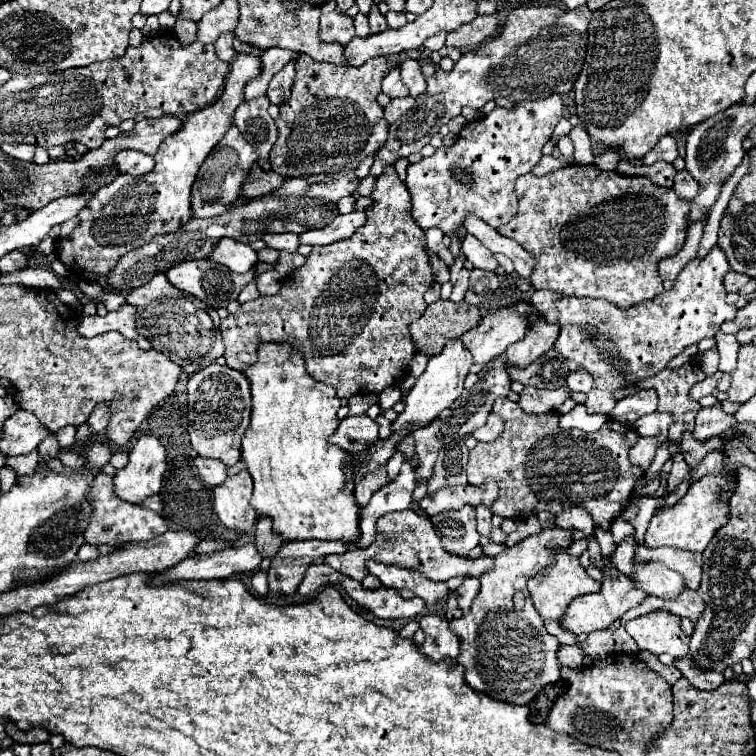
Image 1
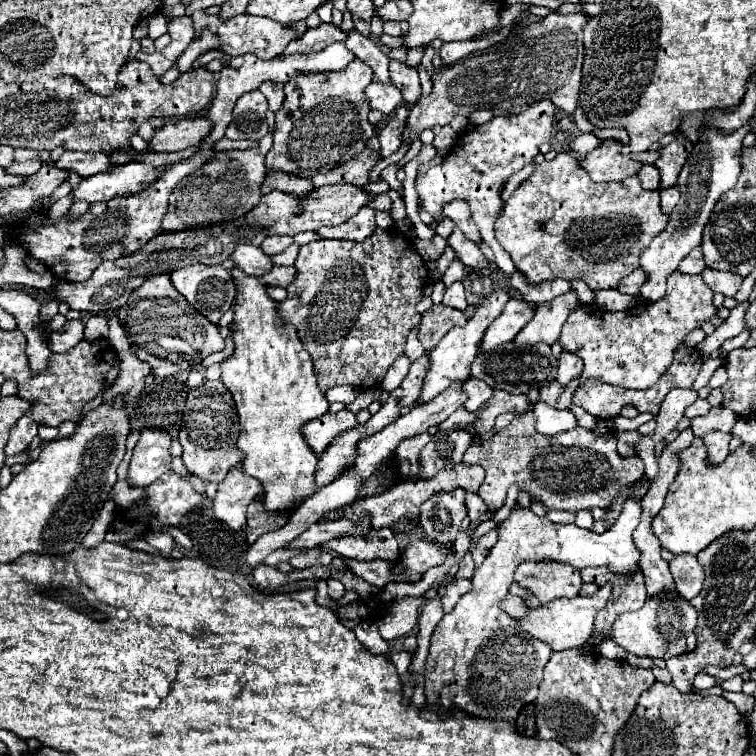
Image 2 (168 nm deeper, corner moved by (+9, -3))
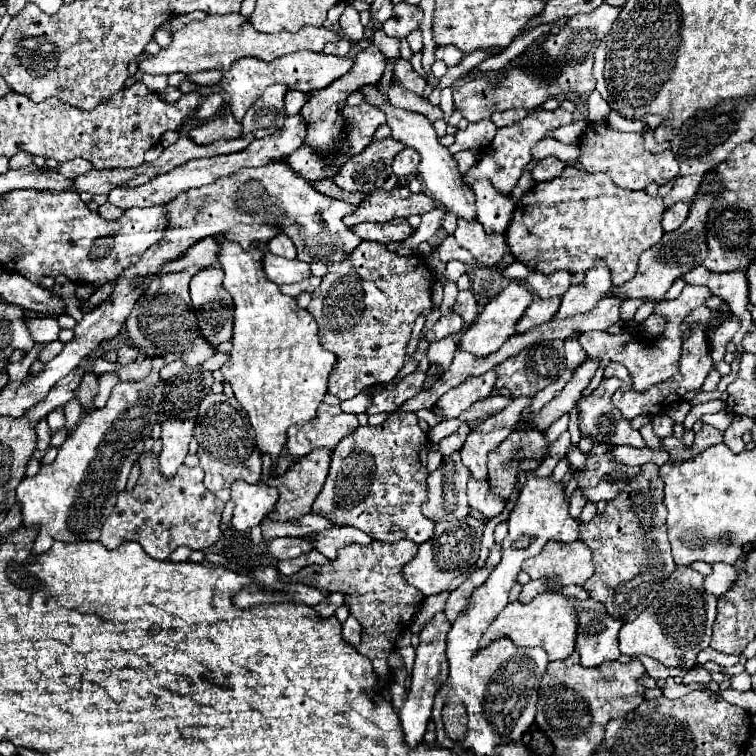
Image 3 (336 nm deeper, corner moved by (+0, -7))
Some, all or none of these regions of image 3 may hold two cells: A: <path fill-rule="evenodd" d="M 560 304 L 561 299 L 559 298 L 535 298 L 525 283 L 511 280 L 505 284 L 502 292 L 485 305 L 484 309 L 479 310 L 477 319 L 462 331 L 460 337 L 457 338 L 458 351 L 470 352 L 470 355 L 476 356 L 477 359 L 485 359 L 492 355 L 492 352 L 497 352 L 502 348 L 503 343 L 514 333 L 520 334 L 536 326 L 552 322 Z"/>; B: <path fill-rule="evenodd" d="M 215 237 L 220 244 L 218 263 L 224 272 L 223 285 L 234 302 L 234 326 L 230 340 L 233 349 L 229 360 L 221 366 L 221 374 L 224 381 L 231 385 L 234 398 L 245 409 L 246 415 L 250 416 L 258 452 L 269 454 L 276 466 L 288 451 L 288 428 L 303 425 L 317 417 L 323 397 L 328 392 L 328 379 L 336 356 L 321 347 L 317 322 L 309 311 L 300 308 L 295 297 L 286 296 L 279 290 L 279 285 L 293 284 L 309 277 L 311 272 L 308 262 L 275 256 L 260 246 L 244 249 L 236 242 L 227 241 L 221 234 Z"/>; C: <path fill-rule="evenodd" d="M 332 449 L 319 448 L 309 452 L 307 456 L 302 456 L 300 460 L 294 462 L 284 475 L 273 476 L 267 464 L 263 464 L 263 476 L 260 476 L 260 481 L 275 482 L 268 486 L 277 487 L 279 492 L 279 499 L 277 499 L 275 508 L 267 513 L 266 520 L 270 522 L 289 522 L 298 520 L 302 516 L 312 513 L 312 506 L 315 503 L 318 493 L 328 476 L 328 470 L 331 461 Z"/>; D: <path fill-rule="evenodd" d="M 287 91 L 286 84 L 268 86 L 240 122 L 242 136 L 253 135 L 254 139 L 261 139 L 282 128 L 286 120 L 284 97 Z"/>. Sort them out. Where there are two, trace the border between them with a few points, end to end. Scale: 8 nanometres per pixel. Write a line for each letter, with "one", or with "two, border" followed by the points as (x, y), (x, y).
A: two, border (534, 297), (514, 325), (515, 332)
B: two, border (266, 250), (261, 257), (261, 271), (268, 279), (278, 285)
C: one
D: one

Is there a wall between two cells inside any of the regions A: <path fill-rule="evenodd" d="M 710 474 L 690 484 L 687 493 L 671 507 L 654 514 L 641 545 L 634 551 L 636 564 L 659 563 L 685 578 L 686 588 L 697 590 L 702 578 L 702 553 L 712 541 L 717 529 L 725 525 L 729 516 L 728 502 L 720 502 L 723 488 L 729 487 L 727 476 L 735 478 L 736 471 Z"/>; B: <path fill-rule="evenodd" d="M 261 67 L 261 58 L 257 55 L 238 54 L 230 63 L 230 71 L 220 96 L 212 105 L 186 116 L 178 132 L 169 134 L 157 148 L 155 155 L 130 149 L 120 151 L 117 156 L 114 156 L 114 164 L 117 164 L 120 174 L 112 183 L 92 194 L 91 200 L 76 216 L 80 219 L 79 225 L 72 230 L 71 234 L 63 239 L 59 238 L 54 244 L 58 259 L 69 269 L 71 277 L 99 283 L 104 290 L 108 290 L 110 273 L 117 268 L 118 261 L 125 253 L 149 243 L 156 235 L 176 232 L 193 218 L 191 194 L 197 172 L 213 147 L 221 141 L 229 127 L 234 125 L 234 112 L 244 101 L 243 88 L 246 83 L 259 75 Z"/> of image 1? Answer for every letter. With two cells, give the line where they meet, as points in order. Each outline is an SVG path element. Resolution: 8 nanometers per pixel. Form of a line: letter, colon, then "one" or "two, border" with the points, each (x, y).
A: two, border (642, 545), (648, 548), (672, 546), (701, 554)
B: two, border (154, 155), (154, 164), (151, 170), (137, 175), (125, 172), (120, 173)

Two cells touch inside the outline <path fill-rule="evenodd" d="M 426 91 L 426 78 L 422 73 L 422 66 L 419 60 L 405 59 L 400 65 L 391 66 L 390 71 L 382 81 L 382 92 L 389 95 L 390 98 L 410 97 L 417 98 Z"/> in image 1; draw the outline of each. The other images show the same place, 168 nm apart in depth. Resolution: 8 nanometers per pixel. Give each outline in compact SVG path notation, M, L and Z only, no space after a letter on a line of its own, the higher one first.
M405 59L399 65L401 70L401 81L410 90L410 97L417 98L426 91L426 78L422 73L419 60Z
M391 66L390 71L387 72L382 81L382 92L389 95L390 98L406 97L410 93L400 76L400 66Z

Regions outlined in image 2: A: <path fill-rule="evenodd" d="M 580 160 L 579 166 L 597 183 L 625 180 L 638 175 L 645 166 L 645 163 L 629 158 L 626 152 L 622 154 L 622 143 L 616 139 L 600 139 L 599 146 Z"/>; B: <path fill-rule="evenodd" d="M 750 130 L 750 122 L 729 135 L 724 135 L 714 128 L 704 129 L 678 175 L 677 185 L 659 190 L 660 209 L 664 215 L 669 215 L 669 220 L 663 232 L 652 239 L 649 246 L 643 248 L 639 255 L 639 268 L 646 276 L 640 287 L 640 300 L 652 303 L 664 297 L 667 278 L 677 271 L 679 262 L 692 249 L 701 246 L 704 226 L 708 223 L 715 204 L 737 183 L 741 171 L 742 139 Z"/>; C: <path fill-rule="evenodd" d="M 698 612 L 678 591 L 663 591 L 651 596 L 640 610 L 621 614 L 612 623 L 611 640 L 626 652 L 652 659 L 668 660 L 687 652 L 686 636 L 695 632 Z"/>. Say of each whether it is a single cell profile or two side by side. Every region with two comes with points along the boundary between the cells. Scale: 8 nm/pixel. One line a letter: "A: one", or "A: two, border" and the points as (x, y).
A: one
B: two, border (677, 185), (679, 198), (669, 214)
C: one

